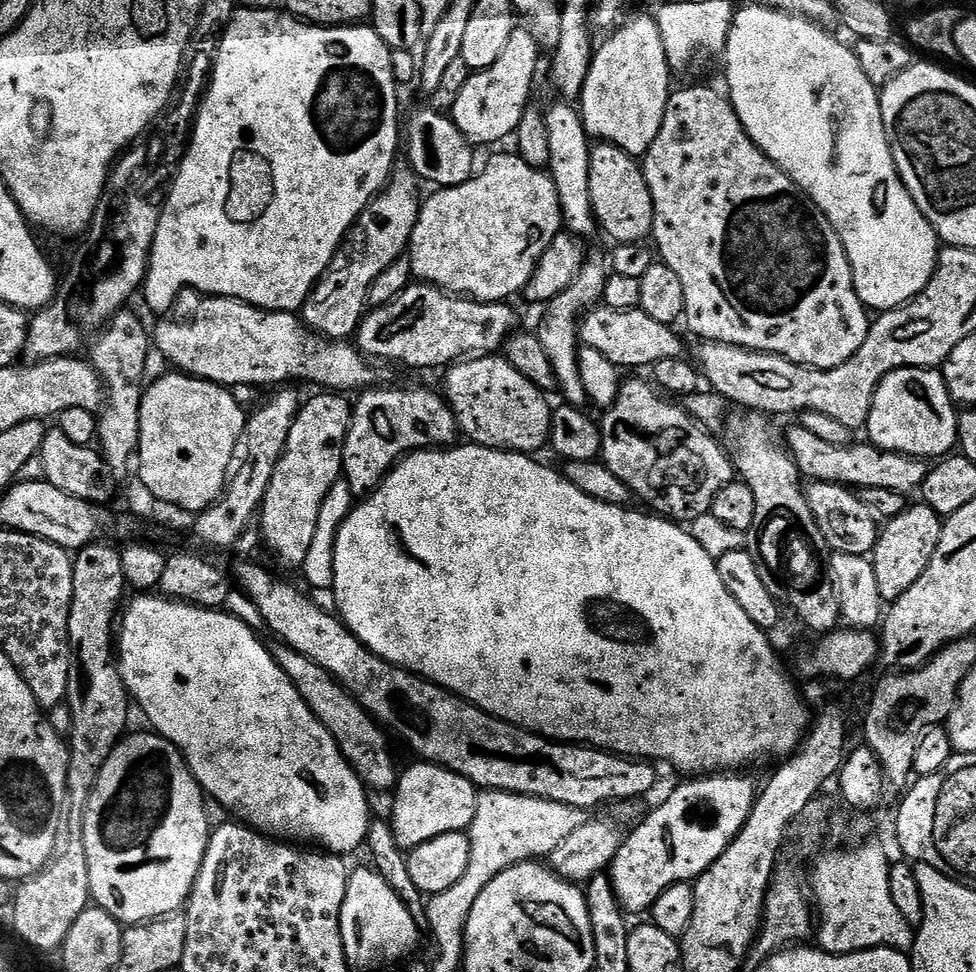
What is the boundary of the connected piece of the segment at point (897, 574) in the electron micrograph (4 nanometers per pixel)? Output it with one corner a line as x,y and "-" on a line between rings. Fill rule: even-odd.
917,502
916,505
905,507
904,512
894,519
887,521
881,527
880,536
876,540
876,545
872,547
870,559
874,566
874,575
878,581
878,594
882,594
885,602
891,602
902,598
922,574
926,574
926,566
930,566
930,558
934,558
934,550
938,550
938,542
942,538
942,526
944,520
935,512
930,505
923,502

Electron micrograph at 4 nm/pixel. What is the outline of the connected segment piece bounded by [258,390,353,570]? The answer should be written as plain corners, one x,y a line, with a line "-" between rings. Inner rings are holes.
331,390
317,391
317,396
312,396
303,401
300,406
300,412
292,419
292,425
290,426
290,434
286,438
286,446
284,447
284,453
282,458
278,462
278,466
274,466
274,478
270,478
270,486
266,490
264,495
264,502
260,506
258,513
258,524
260,520
260,532
264,535
264,544
272,551
272,556
281,564
284,568
295,568
300,570
303,564
306,562
307,554
310,551
310,544
314,541
314,532
318,530
318,516
321,513
322,504
326,500
326,496
330,494
331,487
335,483
342,480
344,475
344,443
346,442
346,434
350,430
350,422
352,421
353,405
348,404
349,397
347,395
334,392

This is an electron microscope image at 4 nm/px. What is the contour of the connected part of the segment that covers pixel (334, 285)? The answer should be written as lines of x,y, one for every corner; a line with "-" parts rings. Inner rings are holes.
400,167
388,177
380,195
362,210
336,251
336,259
316,281
315,288
304,301
304,325
327,339
344,342
355,337
356,329
369,311
370,286
374,286
378,274
382,274
390,262
401,259
407,253
412,231
420,217
421,185
411,168

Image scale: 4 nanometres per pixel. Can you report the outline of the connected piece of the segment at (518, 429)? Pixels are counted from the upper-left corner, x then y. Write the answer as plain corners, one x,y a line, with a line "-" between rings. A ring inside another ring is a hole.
503,355
465,358
451,365
443,376
442,395
452,409
461,433
471,443
481,444
483,448
496,448
500,452
525,454
536,454
540,447
548,444
553,409
553,405
548,404
549,397
541,392
538,386
534,386
530,378
522,378
522,374
518,374
518,370
514,370
514,366
510,366
510,362

